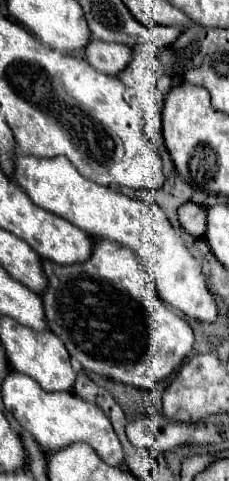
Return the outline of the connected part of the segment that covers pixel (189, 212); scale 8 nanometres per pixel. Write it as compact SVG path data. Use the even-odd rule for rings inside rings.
M188 202L184 206L178 208L178 222L180 226L194 238L202 238L204 230L206 230L206 214L204 214L204 206Z

